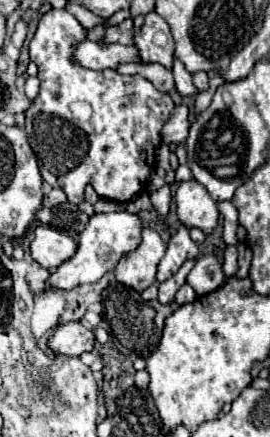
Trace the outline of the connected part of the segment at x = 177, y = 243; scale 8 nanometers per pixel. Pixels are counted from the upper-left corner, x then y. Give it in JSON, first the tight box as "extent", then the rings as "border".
{"extent":[156,226,200,282],"border":[[[180,226],[178,232],[170,238],[168,248],[164,258],[158,264],[158,272],[156,272],[156,282],[164,282],[166,278],[170,278],[172,274],[178,272],[178,268],[186,262],[186,260],[194,260],[198,258],[200,250],[198,246],[192,242],[192,238],[188,236],[188,228]]]}

